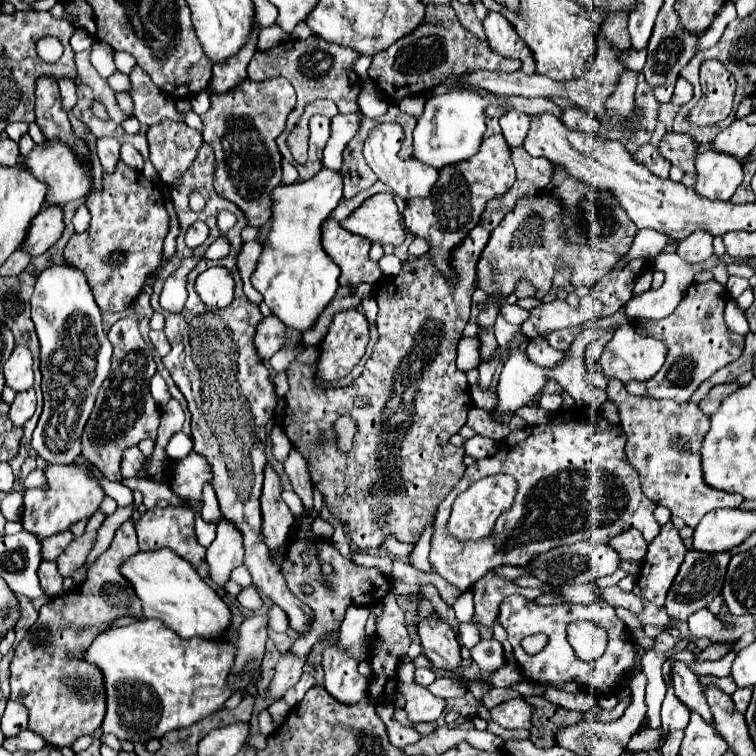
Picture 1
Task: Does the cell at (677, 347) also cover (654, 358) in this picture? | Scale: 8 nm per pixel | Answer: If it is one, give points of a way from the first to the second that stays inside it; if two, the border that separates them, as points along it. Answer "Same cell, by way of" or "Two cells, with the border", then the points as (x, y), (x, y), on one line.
Two cells, with the border (638, 381), (648, 381), (657, 376), (665, 364), (668, 355), (668, 347), (664, 342), (654, 337), (642, 336), (641, 334)

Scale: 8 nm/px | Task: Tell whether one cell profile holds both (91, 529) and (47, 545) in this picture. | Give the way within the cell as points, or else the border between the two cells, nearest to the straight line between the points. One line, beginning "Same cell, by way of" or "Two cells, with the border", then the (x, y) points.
Two cells, with the border (56, 561), (58, 559), (58, 556), (60, 556), (60, 554), (64, 552), (64, 550), (70, 545), (70, 542), (72, 542), (72, 540), (75, 537)

